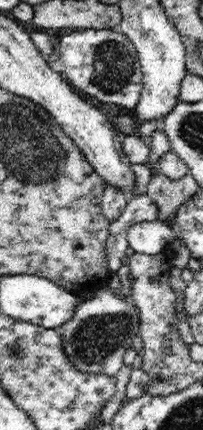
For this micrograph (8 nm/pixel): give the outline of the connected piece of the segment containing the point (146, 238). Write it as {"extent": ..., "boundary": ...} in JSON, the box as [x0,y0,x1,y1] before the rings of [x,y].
{"extent":[127,220,175,255],"boundary":[[[158,220],[142,221],[130,226],[127,240],[130,252],[155,255],[168,250],[175,240],[175,233]]]}

